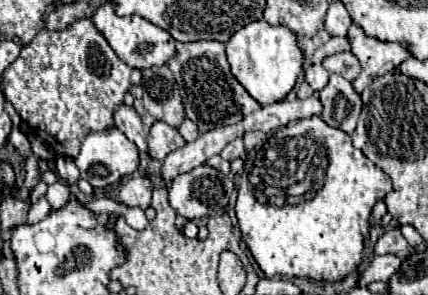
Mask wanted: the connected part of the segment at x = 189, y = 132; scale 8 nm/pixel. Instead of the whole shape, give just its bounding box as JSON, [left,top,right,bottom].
[179,118,199,142]

